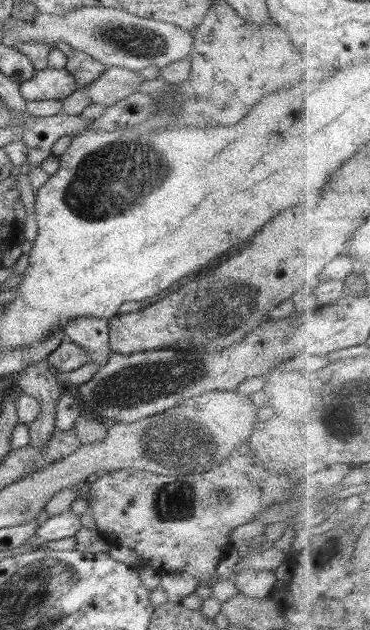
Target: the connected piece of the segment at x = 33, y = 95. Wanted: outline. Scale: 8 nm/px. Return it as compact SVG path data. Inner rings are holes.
M45 68L19 85L23 98L29 101L64 100L77 89L75 78L67 68Z

